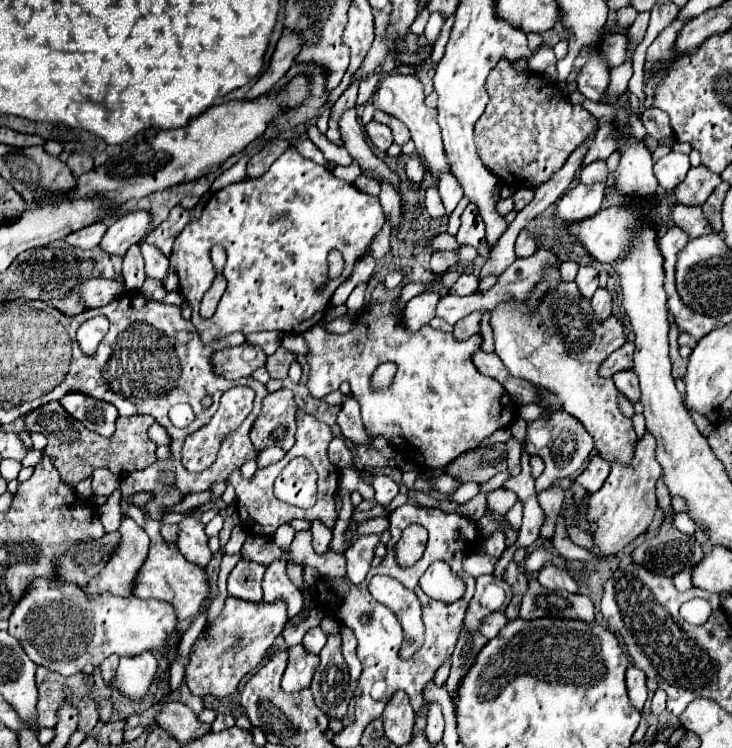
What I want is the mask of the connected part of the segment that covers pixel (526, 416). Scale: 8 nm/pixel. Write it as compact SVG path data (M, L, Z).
M529 403L521 406L519 416L526 422L540 419L544 407L539 403Z

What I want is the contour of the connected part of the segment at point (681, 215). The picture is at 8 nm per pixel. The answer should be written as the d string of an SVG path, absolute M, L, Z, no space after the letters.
M674 204L672 212L670 212L672 220L676 226L680 226L682 230L686 230L690 234L690 238L694 236L702 236L702 234L710 234L712 230L706 224L706 218L702 216L700 206L684 206L684 204Z

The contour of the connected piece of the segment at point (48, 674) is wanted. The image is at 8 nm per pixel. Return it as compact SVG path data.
M38 668L36 684L40 690L38 702L38 724L40 728L54 728L58 722L58 708L64 702L70 702L80 710L78 730L90 732L96 726L94 714L94 692L92 678L82 672L74 676L62 676L48 668Z

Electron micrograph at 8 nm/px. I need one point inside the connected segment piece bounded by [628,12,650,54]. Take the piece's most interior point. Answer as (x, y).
(636, 32)

